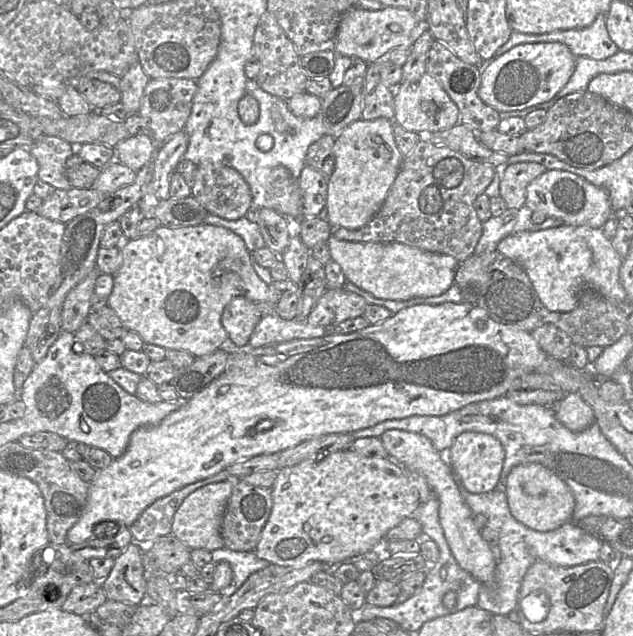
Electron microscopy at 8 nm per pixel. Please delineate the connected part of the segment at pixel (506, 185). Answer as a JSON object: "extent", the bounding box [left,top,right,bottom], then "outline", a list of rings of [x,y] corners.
{"extent":[499,162,547,209],"outline":[[[519,162],[502,168],[499,196],[508,209],[519,209],[525,205],[526,187],[547,169],[535,162]]]}

